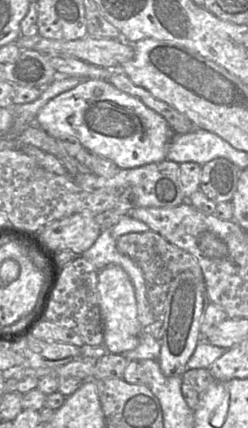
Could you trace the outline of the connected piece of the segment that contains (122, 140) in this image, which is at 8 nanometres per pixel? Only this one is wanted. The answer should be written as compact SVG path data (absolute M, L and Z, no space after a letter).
M105 79L82 80L73 89L52 98L35 117L35 124L62 141L78 141L91 154L113 161L120 169L130 169L166 160L175 132L168 122L140 99L120 91Z

